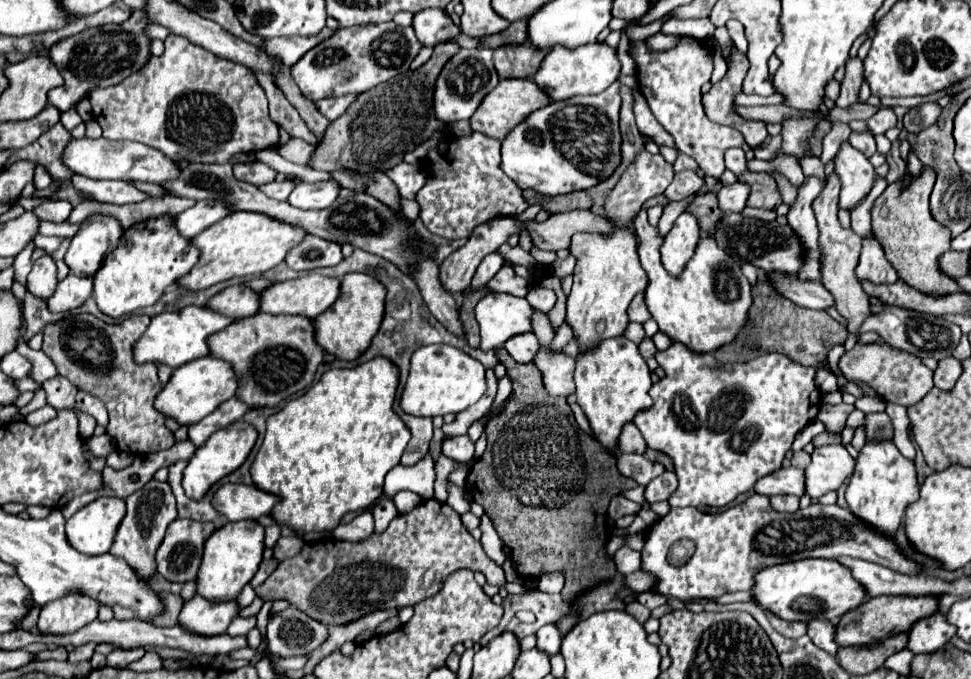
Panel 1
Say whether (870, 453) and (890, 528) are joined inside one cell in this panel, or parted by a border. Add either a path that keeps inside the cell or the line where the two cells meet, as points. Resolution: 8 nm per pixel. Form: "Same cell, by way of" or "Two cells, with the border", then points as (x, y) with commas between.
Same cell, by way of (871, 482), (879, 493)

